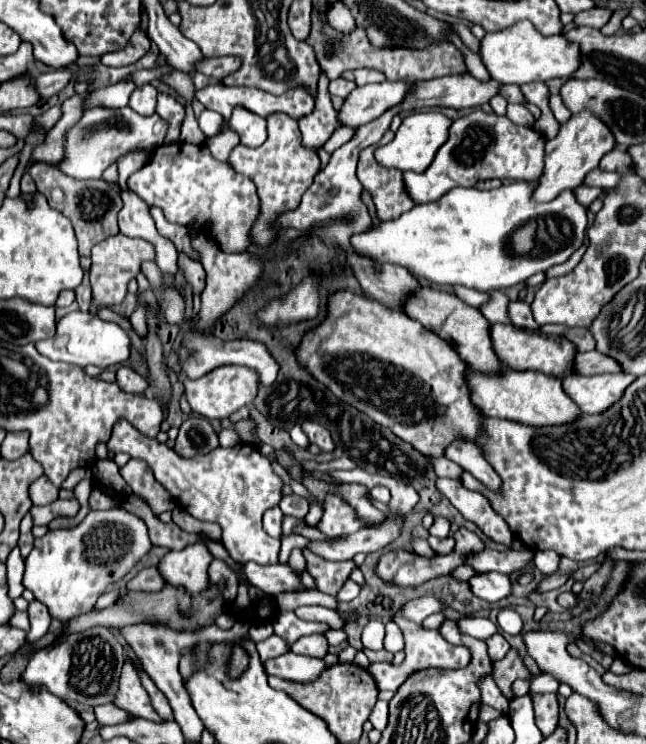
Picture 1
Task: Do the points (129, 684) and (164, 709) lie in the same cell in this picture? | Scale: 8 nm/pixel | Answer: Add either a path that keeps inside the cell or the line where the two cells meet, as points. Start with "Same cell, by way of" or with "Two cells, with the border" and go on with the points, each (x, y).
Two cells, with the border (139, 671), (141, 683), (151, 698), (152, 706), (164, 722)

